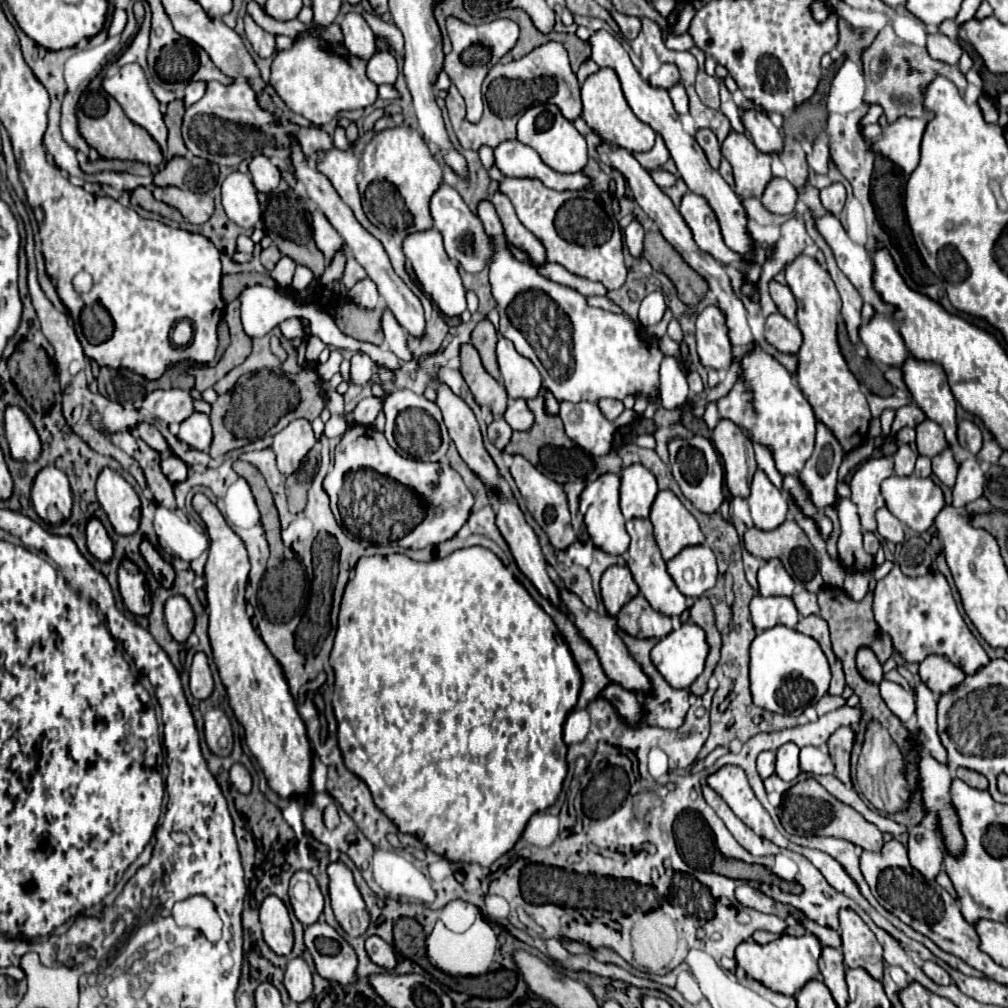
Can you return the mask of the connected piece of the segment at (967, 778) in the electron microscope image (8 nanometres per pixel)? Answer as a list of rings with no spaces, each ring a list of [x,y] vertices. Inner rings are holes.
[[[960,767],[960,769],[956,771],[956,775],[958,775],[964,783],[968,783],[970,787],[976,787],[976,789],[988,789],[988,781],[986,781],[986,777],[984,777],[982,773],[978,773],[978,771]]]

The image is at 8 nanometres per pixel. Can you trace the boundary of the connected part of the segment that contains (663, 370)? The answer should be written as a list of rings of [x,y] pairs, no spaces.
[[[664,357],[660,365],[660,397],[666,409],[682,407],[688,397],[688,381],[676,357]]]

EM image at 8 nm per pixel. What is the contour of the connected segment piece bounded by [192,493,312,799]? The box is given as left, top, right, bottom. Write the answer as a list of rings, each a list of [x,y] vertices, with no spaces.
[[[202,493],[192,499],[194,511],[206,523],[210,535],[210,551],[204,567],[208,617],[210,617],[210,645],[214,663],[220,671],[222,685],[228,693],[228,703],[236,719],[244,725],[246,743],[264,771],[270,789],[280,797],[290,799],[294,795],[310,793],[310,743],[306,727],[296,711],[294,699],[288,691],[282,667],[274,661],[274,655],[266,649],[264,641],[256,633],[244,601],[244,589],[248,581],[250,561],[242,539],[226,525],[218,507]]]

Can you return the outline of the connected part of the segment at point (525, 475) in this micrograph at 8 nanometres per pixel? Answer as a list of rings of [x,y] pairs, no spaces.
[[[514,455],[514,463],[510,465],[510,473],[526,501],[526,507],[528,511],[532,513],[532,517],[536,519],[536,523],[546,531],[550,543],[556,547],[556,549],[566,549],[568,545],[572,545],[576,541],[576,535],[572,531],[572,525],[570,525],[570,511],[568,511],[568,501],[566,501],[566,493],[562,491],[562,487],[548,479],[546,475],[542,475],[534,465],[530,465],[522,455]]]

